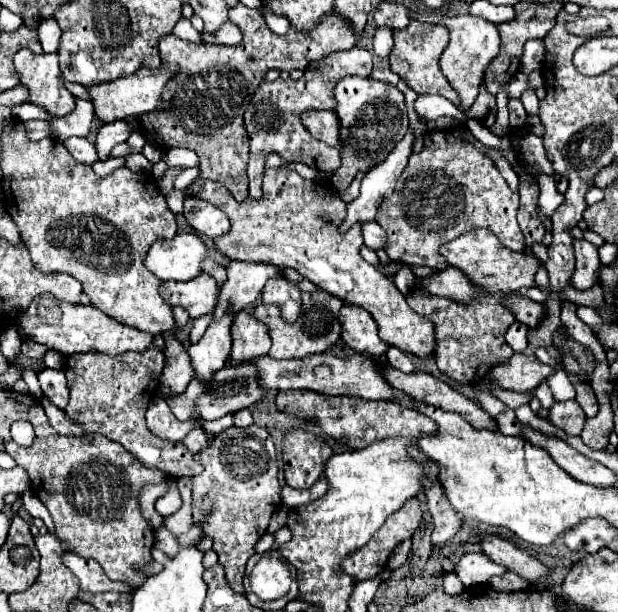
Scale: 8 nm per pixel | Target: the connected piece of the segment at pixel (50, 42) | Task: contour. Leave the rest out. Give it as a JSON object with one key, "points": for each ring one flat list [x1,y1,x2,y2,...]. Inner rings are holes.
{"points":[[53,18,41,22,41,26,37,28,37,32,39,32,39,41,44,52,51,53,58,50,61,39,61,28,59,28,59,24]]}

